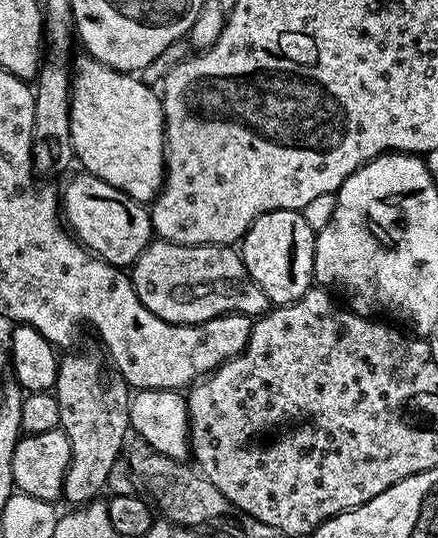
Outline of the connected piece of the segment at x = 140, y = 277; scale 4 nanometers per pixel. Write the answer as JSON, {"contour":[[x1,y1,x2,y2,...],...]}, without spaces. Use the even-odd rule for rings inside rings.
{"contour":[[153,239,130,266,130,279,142,306,171,324,201,324,231,312,255,318,270,308,262,286,250,278,239,251,226,244,175,244]]}

